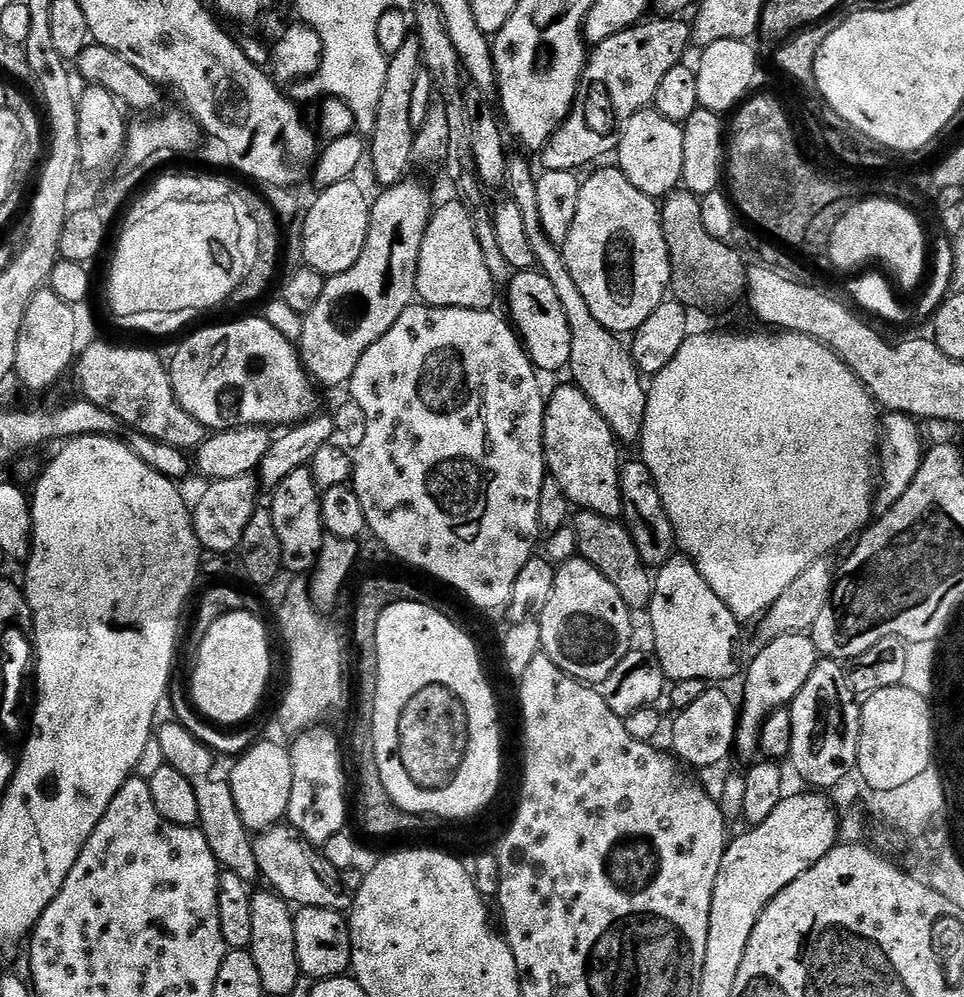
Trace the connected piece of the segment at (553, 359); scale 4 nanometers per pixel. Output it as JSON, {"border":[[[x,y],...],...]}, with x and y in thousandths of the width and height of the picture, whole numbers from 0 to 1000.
{"border":[[[559,271],[535,273],[531,282],[525,286],[525,293],[529,324],[557,374],[584,374],[591,363],[591,323],[587,323],[583,303],[579,303],[579,295],[571,279],[566,279]]]}

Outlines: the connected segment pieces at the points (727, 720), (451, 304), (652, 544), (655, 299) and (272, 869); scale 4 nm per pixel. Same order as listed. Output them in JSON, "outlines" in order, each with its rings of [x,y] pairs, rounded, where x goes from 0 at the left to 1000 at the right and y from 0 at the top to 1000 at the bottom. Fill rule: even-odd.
{"outlines":[[[[734,689],[732,696],[724,699],[717,708],[712,708],[712,712],[698,717],[698,751],[696,750],[696,753],[699,755],[700,761],[715,771],[743,770],[755,757],[757,759],[760,757],[763,748],[766,706],[762,701],[759,703],[747,690],[750,689]]],[[[466,199],[453,208],[442,227],[438,247],[434,255],[432,296],[446,309],[482,309],[483,311],[506,311],[515,301],[517,287],[504,271],[500,260],[500,247],[492,236],[492,223],[477,202]]],[[[648,460],[643,466],[643,494],[645,495],[645,525],[651,531],[654,540],[658,540],[658,548],[662,552],[662,560],[666,560],[666,564],[673,572],[685,570],[698,561],[697,553],[702,553],[701,534],[697,530],[695,520],[691,516],[691,512],[687,508],[687,499],[683,495],[683,491],[678,487],[678,479],[674,475],[674,471],[669,467],[667,460],[660,461]]],[[[642,168],[622,169],[602,186],[600,211],[583,246],[587,271],[608,299],[612,315],[640,335],[659,333],[694,296],[695,255],[685,226],[685,209]]],[[[289,826],[283,830],[275,831],[262,844],[263,857],[268,863],[269,878],[281,886],[281,892],[294,900],[302,908],[314,911],[345,912],[349,915],[359,915],[364,912],[366,898],[360,896],[353,883],[353,876],[335,859],[327,861],[321,857],[318,848],[307,830],[299,826]]]]}

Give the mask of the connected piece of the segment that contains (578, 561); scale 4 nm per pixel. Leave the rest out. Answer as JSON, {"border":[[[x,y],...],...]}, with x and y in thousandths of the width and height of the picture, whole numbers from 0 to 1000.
{"border":[[[605,560],[591,561],[577,570],[575,592],[571,592],[571,600],[560,613],[560,649],[575,664],[575,668],[591,676],[591,680],[602,682],[606,686],[621,688],[629,680],[633,680],[637,668],[641,668],[641,664],[645,664],[645,660],[649,660],[649,656],[657,653],[656,618],[657,611],[652,610],[645,596],[641,596],[641,592],[637,592],[637,588],[633,588],[633,584],[624,580],[620,571],[612,568],[612,564]]]}

